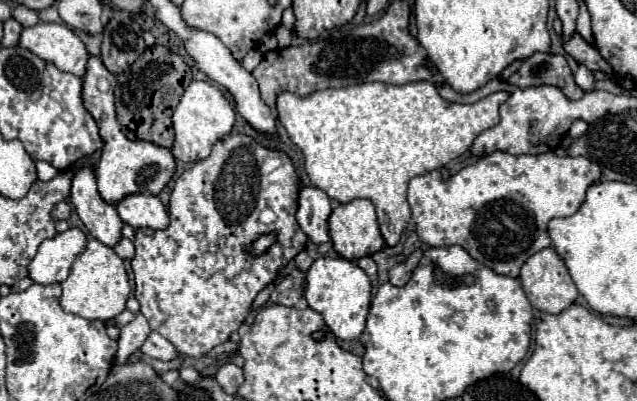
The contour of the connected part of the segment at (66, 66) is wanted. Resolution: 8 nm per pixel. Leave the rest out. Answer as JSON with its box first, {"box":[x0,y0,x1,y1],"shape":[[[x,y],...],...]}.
{"box":[19,22,89,78],"shape":[[[39,22],[33,28],[25,28],[19,46],[31,50],[45,62],[53,62],[63,72],[71,72],[79,78],[85,76],[89,52],[83,40],[65,24]]]}

